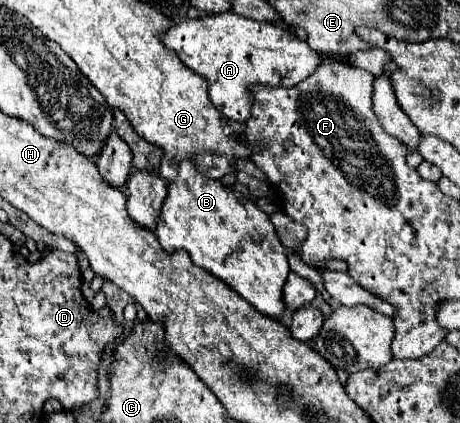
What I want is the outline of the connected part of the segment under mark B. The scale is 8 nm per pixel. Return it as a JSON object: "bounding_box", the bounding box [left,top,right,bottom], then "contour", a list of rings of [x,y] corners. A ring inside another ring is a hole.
{"bounding_box":[154,159,290,319],"contour":[[[188,159],[180,163],[176,179],[168,183],[168,197],[162,203],[154,233],[166,251],[188,251],[194,265],[228,283],[260,313],[276,319],[282,317],[282,287],[290,265],[288,251],[276,237],[268,215],[252,201],[242,201],[220,180],[204,177]]]}

